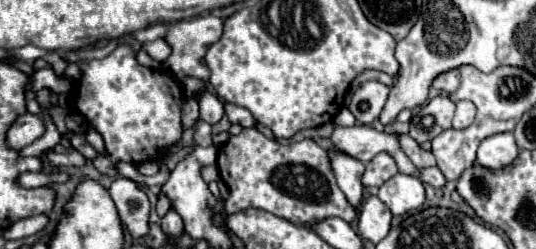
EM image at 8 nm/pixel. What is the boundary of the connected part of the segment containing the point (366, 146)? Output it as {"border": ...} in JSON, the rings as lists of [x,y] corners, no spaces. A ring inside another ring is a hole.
{"border":[[[354,125],[354,127],[336,127],[332,137],[332,145],[336,151],[346,153],[362,163],[368,163],[374,155],[388,151],[394,159],[396,165],[400,167],[400,173],[418,177],[418,169],[412,165],[412,161],[402,153],[398,139],[390,133],[376,131],[374,127],[368,125]]]}

